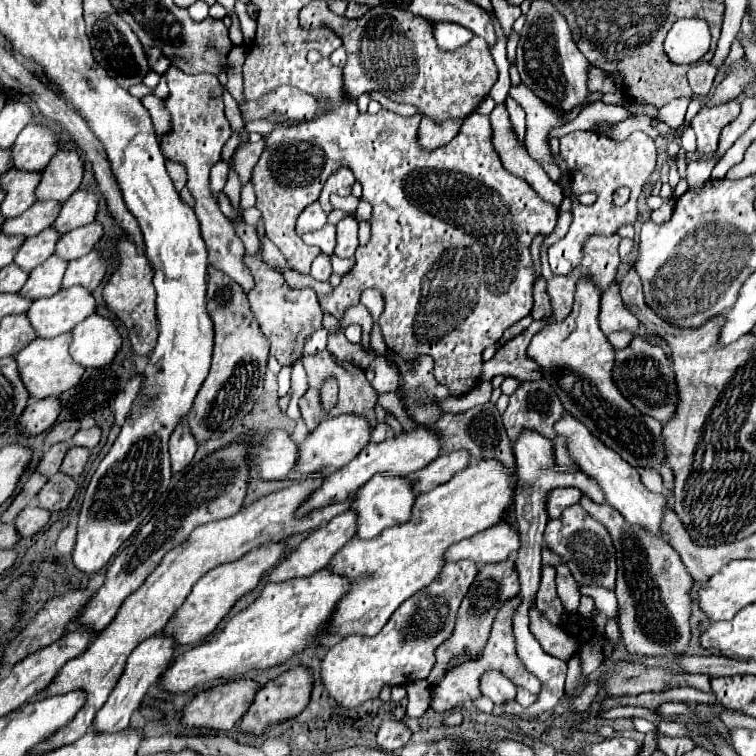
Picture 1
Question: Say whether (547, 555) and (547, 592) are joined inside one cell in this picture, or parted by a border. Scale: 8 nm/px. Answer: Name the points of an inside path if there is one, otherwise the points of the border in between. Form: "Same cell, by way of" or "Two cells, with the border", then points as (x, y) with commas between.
Two cells, with the border (542, 565), (550, 565), (556, 568), (555, 582), (557, 594), (564, 608)

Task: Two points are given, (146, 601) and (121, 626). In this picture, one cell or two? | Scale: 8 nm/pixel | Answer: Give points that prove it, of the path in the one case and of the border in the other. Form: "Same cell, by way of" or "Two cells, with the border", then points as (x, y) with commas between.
Same cell, by way of (142, 625)

